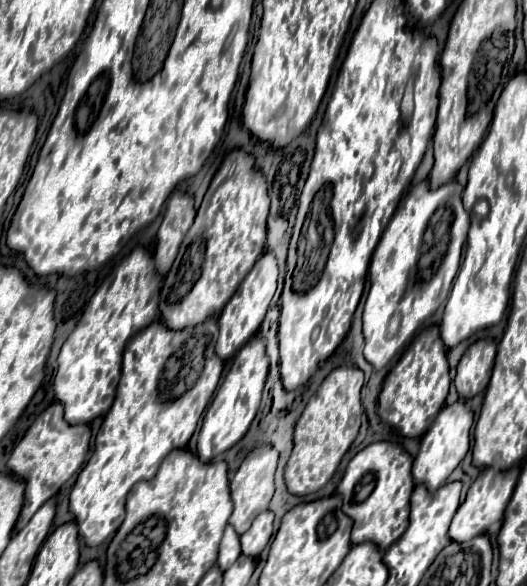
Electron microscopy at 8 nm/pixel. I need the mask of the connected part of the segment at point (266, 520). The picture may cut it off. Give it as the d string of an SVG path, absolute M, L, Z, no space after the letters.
M269 510L259 514L259 518L255 518L251 528L241 536L241 548L245 556L257 558L263 552L263 548L269 544L273 534L273 518L275 516Z

